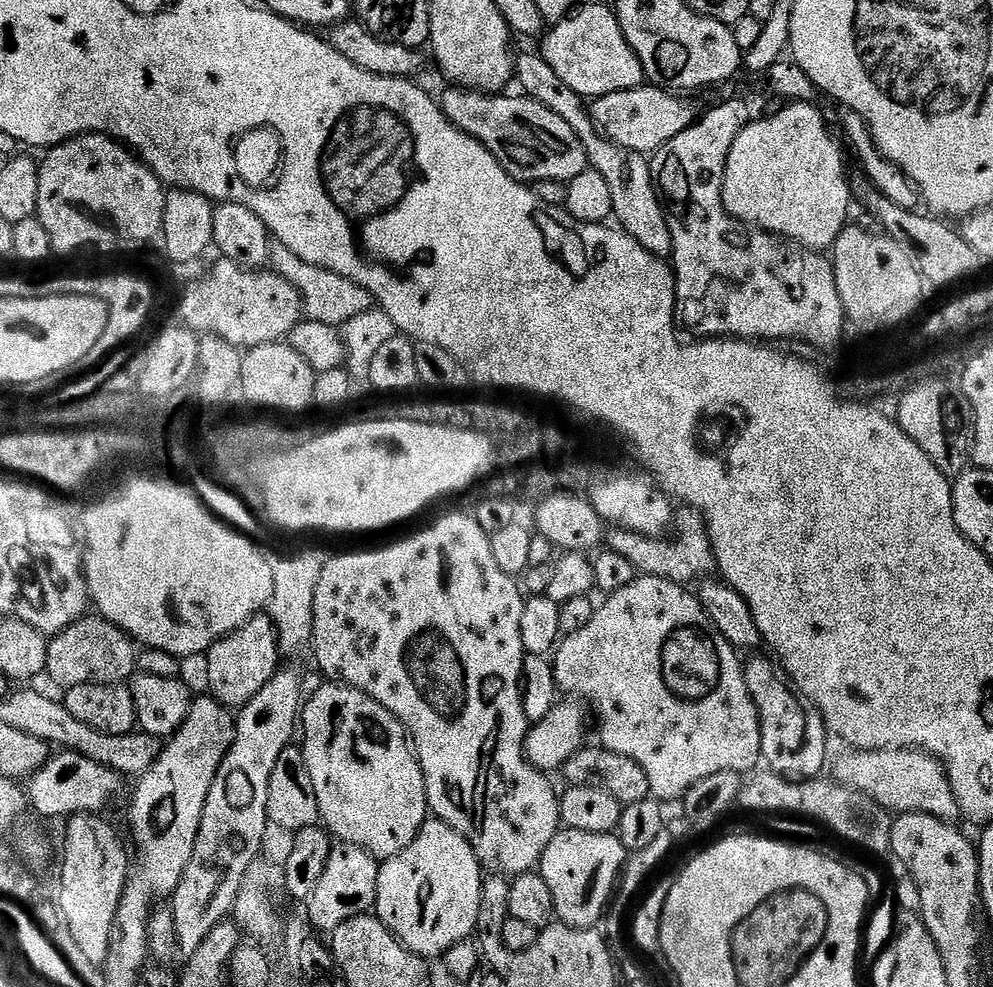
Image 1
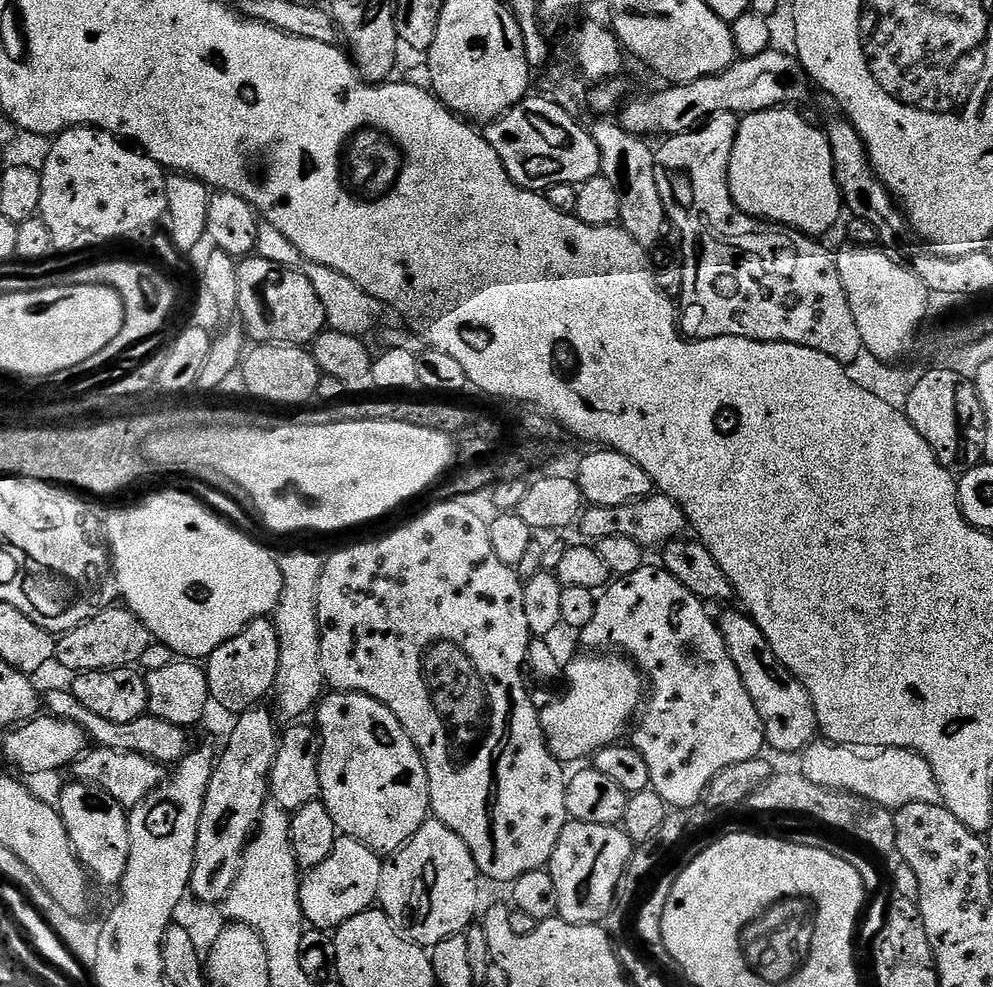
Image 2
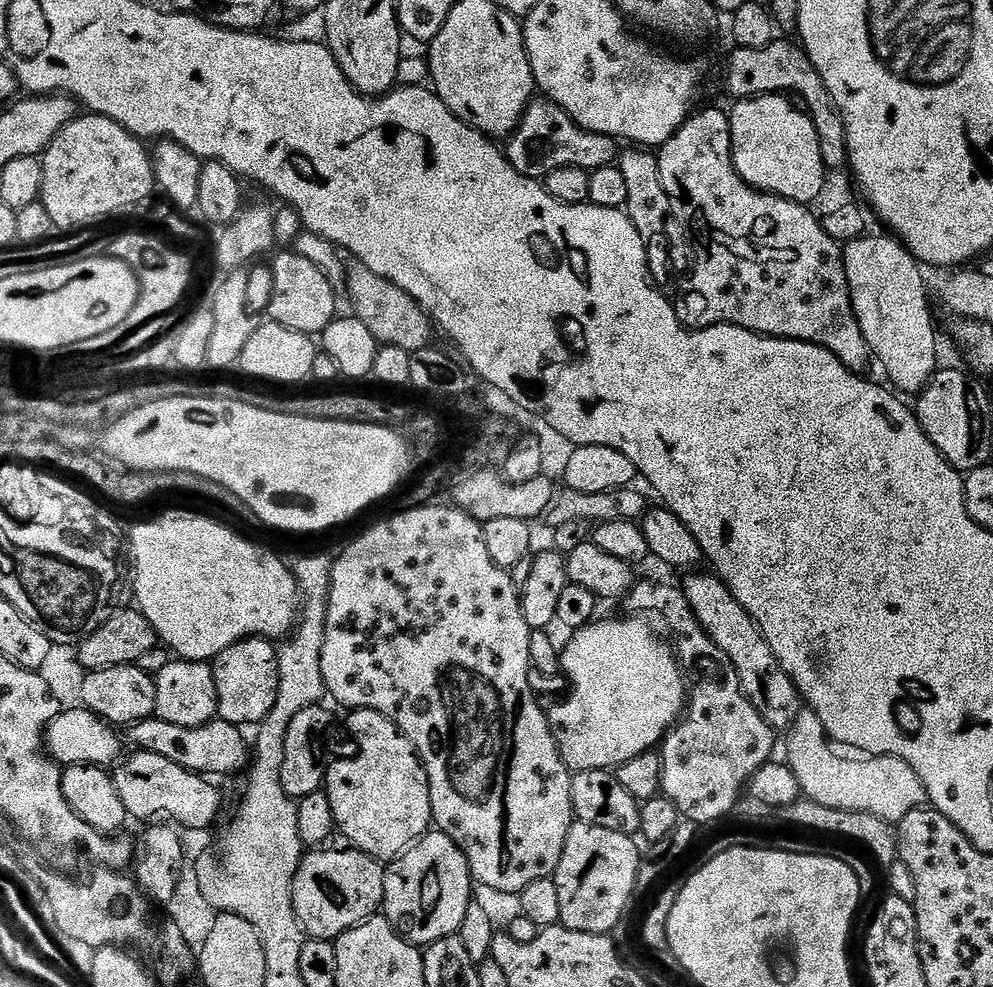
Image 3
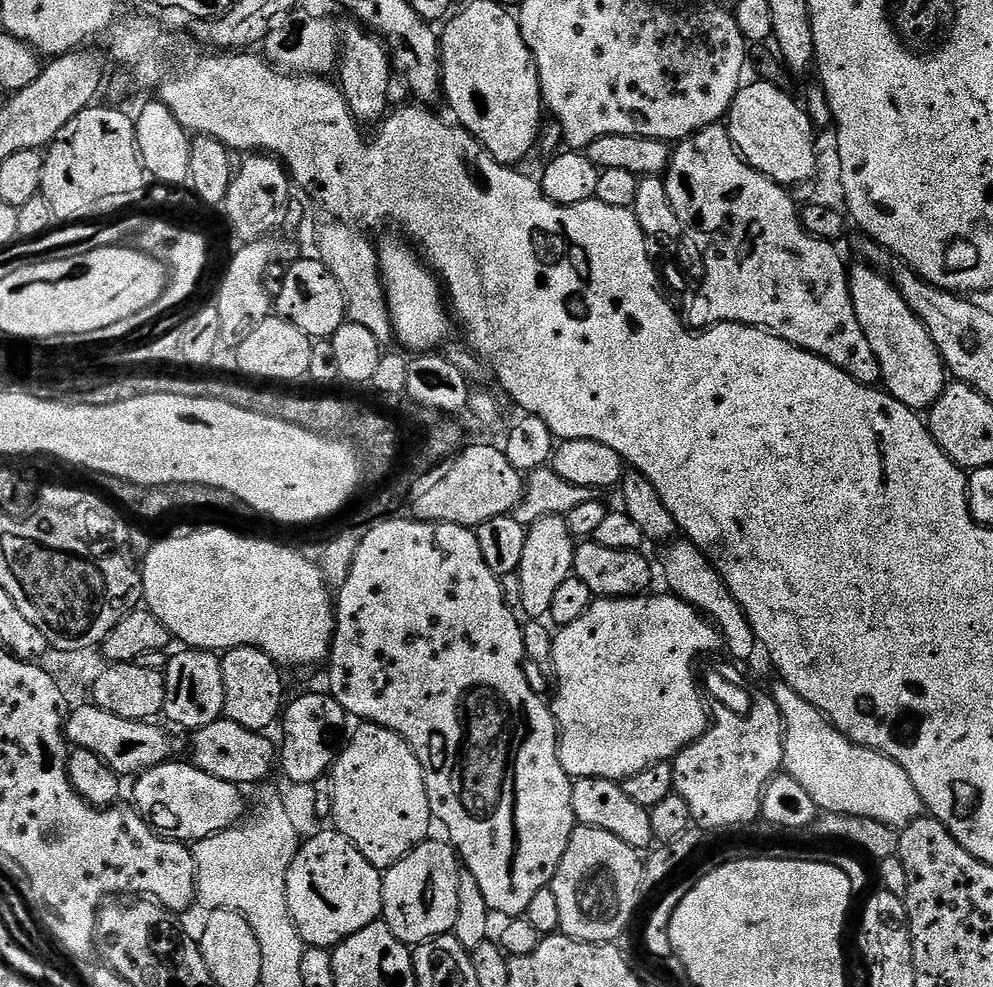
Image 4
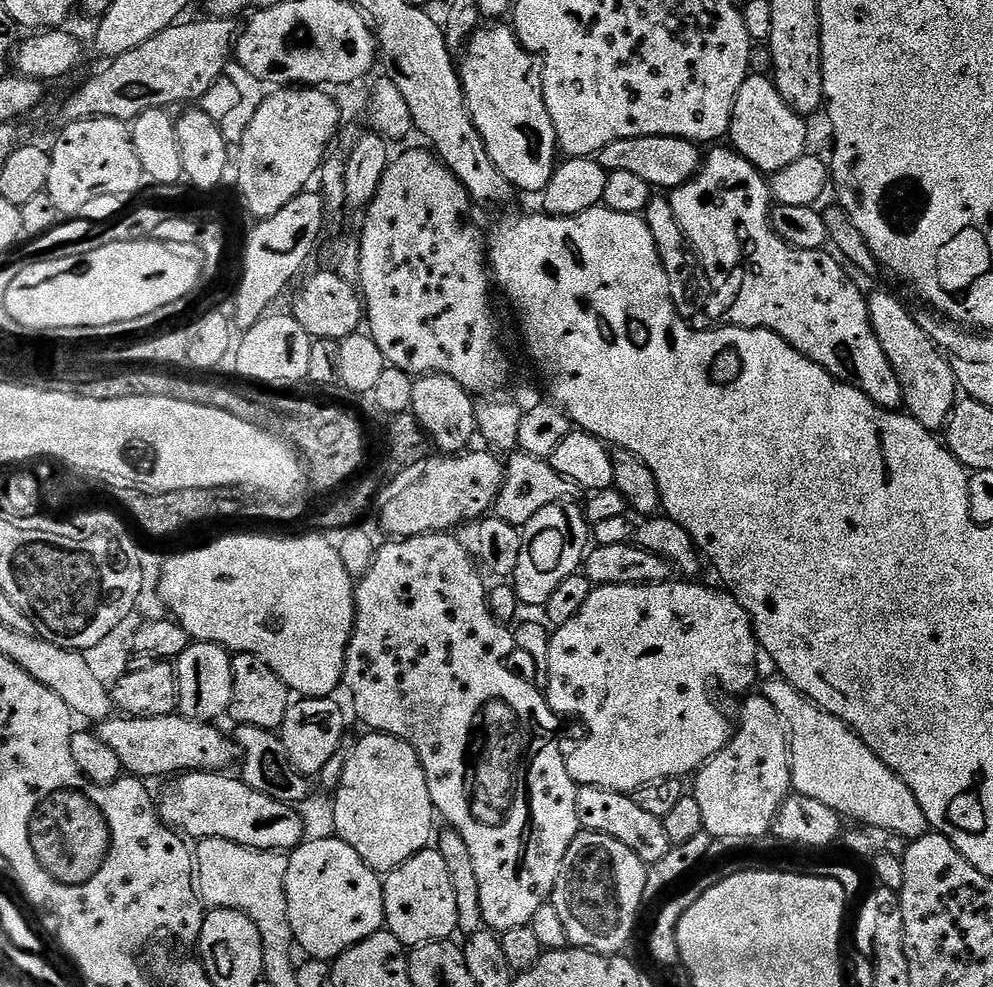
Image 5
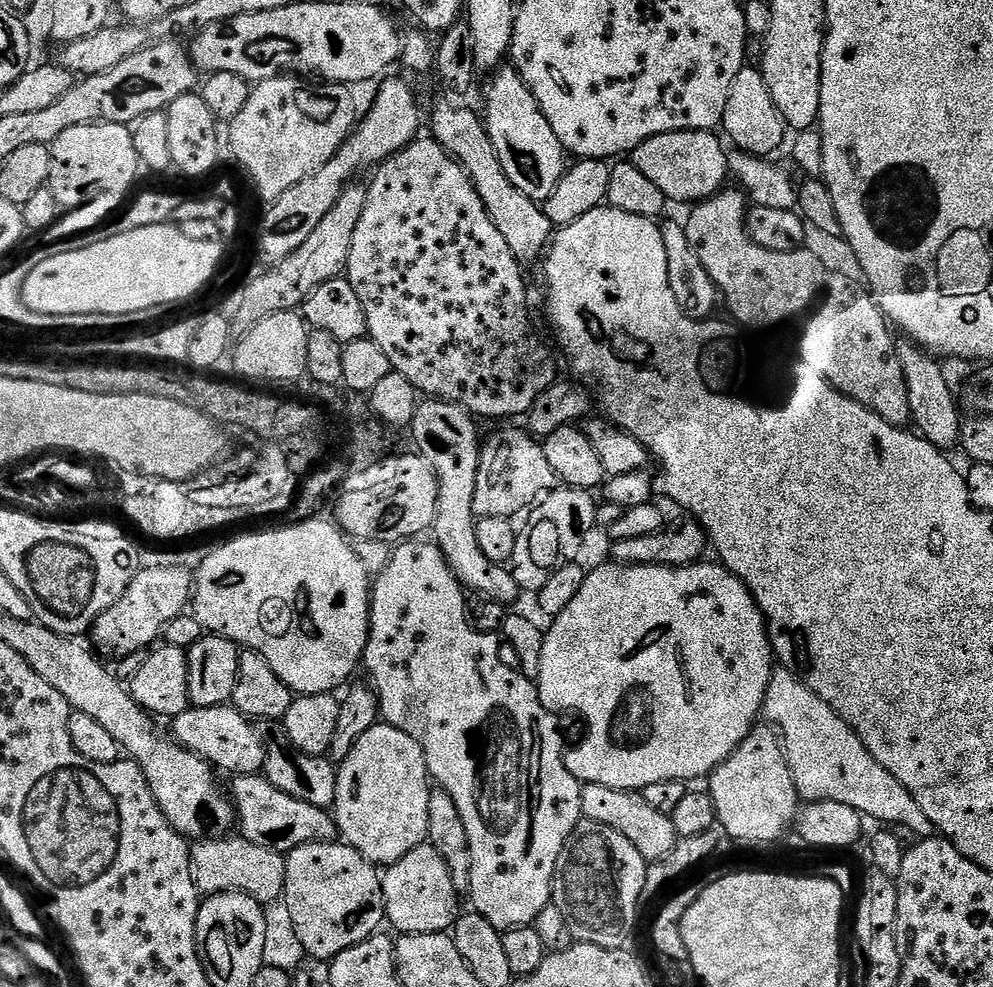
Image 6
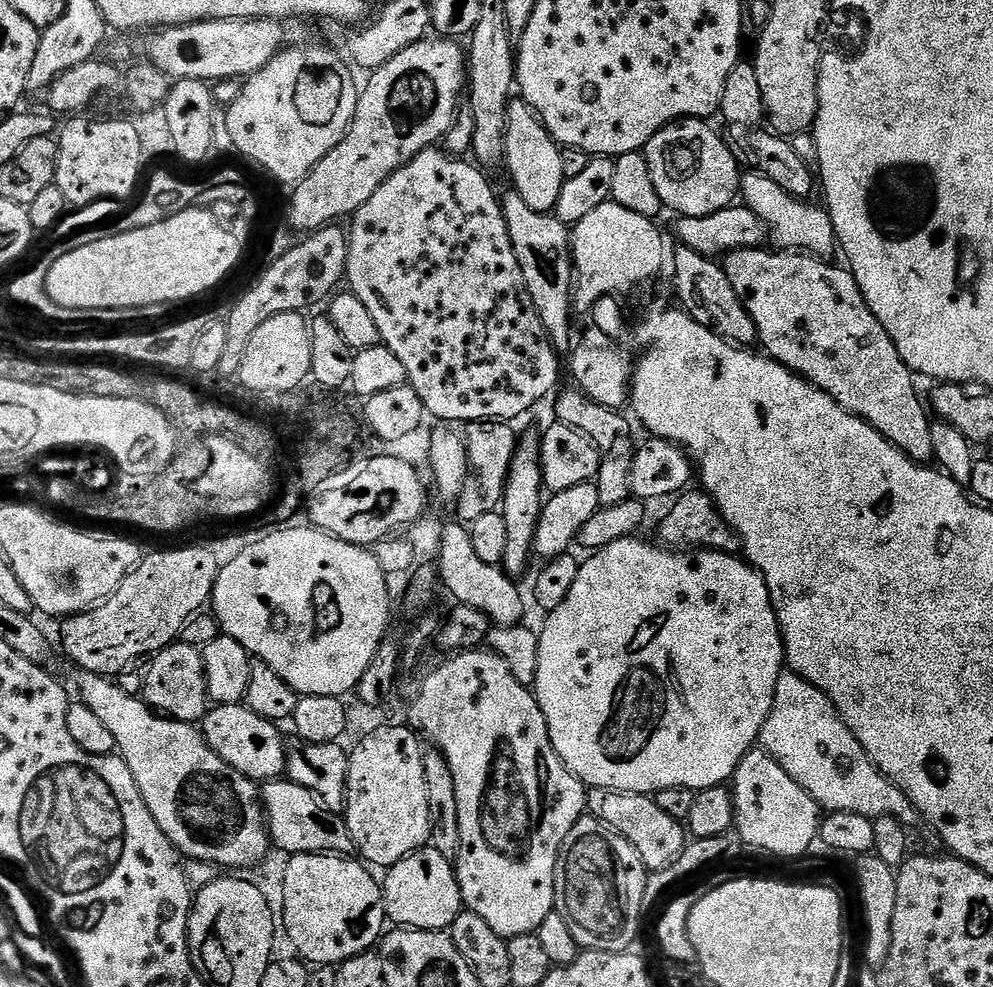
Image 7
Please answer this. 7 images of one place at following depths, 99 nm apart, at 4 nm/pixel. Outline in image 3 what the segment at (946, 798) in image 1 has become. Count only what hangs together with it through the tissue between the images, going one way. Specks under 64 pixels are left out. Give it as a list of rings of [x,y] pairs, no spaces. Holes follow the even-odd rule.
[[[802,710],[796,715],[796,721],[787,729],[788,757],[786,763],[794,778],[798,778],[801,793],[807,799],[822,806],[830,806],[847,812],[874,814],[889,822],[898,822],[910,814],[910,810],[925,807],[928,795],[922,786],[922,778],[893,756],[868,756],[847,760],[844,756],[832,752],[822,722],[818,722],[811,710]]]

